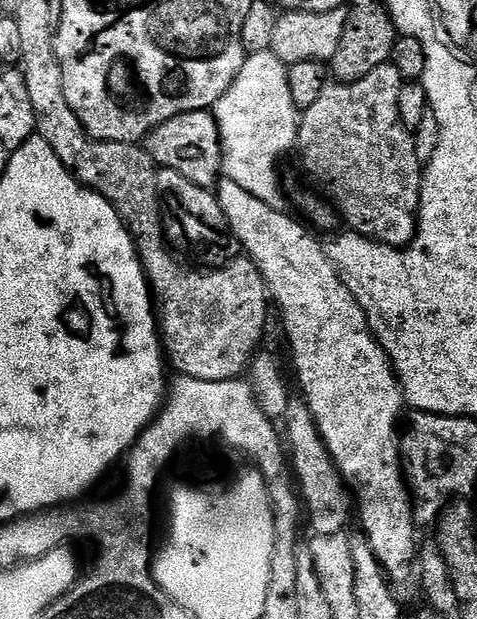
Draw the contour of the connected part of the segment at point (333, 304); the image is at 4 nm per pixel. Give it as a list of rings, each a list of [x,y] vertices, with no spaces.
[[[220,179],[217,185],[217,195],[221,210],[225,210],[225,218],[231,227],[231,233],[239,239],[240,249],[245,253],[246,259],[252,260],[257,266],[257,270],[263,276],[263,280],[267,283],[268,293],[273,297],[273,304],[279,307],[279,312],[283,315],[283,328],[287,331],[287,340],[291,343],[291,360],[295,363],[295,376],[299,379],[299,388],[302,399],[306,400],[309,410],[313,414],[313,418],[317,422],[317,430],[319,437],[322,438],[325,446],[329,450],[331,459],[335,461],[336,468],[339,469],[344,481],[353,489],[354,499],[357,501],[357,520],[363,523],[361,527],[362,534],[366,537],[371,545],[373,554],[376,555],[380,562],[383,571],[392,581],[403,580],[407,575],[412,575],[413,565],[417,560],[417,540],[415,544],[415,531],[417,525],[413,515],[413,505],[409,499],[409,485],[405,479],[405,469],[401,463],[401,424],[399,428],[399,415],[405,409],[405,401],[403,398],[403,389],[399,386],[399,380],[395,376],[395,369],[391,367],[391,360],[385,354],[385,350],[380,346],[375,335],[371,332],[369,322],[365,318],[365,314],[361,310],[361,306],[357,302],[357,298],[353,298],[353,294],[345,286],[345,282],[341,282],[341,278],[337,274],[337,270],[333,266],[328,249],[319,245],[319,240],[314,236],[316,233],[310,227],[302,228],[297,221],[291,216],[286,216],[286,211],[279,211],[273,206],[266,205],[261,202],[260,198],[255,198],[253,194],[249,194],[242,186],[229,179]]]

